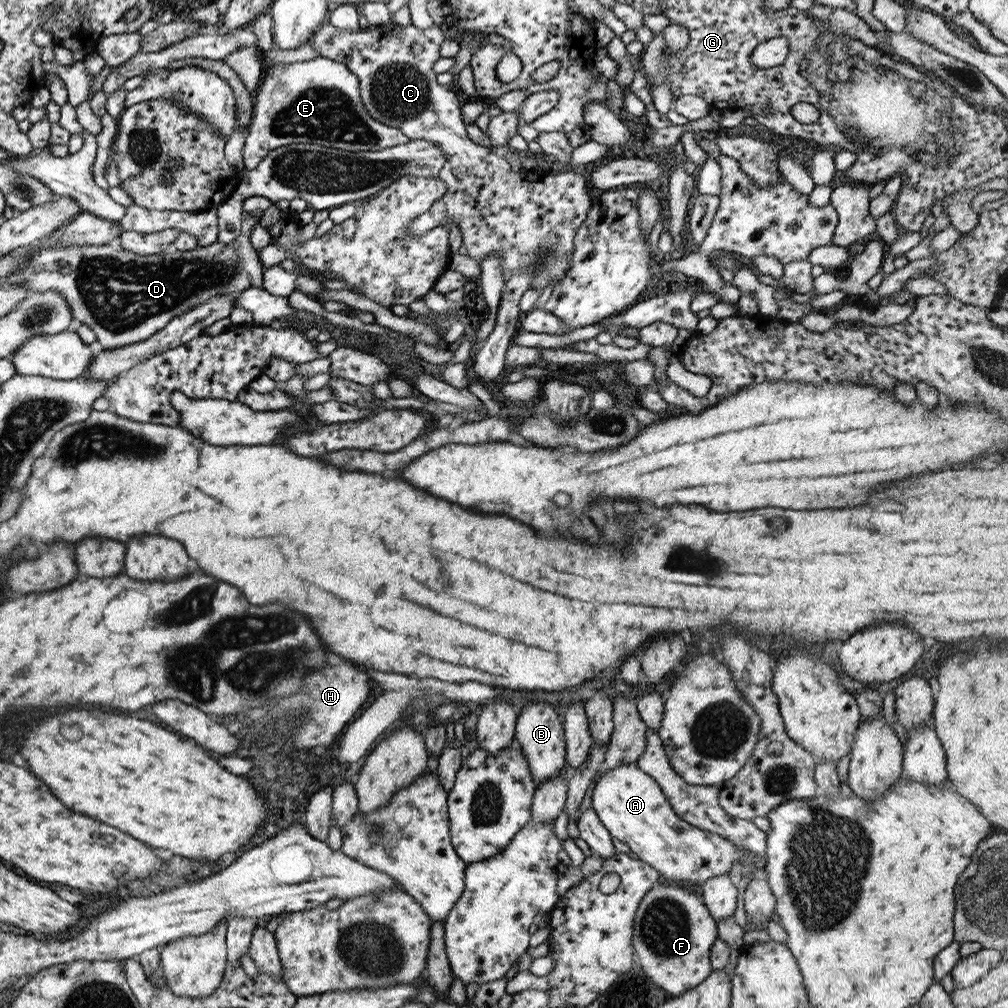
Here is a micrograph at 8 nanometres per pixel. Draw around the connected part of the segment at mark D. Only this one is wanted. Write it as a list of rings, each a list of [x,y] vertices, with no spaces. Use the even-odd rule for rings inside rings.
[[[251,218],[243,219],[240,222],[240,235],[224,245],[215,241],[211,245],[197,246],[188,251],[170,249],[157,254],[138,255],[128,250],[111,249],[109,245],[39,247],[24,267],[8,274],[1,281],[20,284],[29,292],[59,292],[70,308],[70,315],[94,332],[103,350],[125,348],[149,338],[174,316],[218,294],[237,295],[242,290],[261,287],[264,265],[262,254],[249,244],[249,232],[255,223],[257,221]]]

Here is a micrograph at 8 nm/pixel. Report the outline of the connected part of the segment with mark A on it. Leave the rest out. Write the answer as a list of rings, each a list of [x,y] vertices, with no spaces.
[[[635,763],[622,764],[602,772],[593,780],[589,789],[586,804],[591,806],[596,812],[599,822],[608,831],[608,833],[617,838],[619,842],[627,844],[630,848],[630,855],[640,861],[645,862],[655,869],[660,876],[660,880],[676,885],[685,884],[685,886],[697,886],[704,880],[717,875],[728,875],[731,863],[739,861],[742,866],[741,875],[745,875],[751,870],[756,870],[751,879],[764,876],[764,857],[756,856],[753,852],[748,852],[744,848],[738,848],[730,840],[725,840],[712,832],[705,832],[696,827],[690,826],[687,822],[681,820],[669,806],[667,799],[663,796],[658,784],[647,773],[643,772]]]

